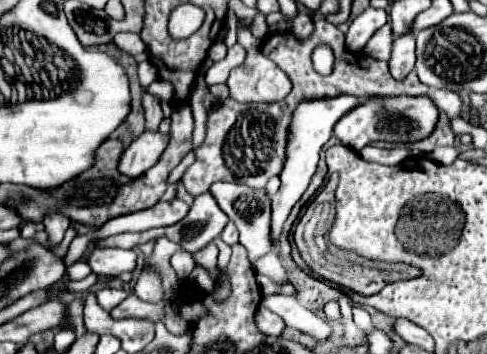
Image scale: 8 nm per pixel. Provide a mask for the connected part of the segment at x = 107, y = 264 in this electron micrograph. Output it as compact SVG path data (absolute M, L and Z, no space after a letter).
M93 249L87 257L93 273L101 277L119 277L121 273L131 273L137 265L137 253L135 251L125 251L125 249Z

